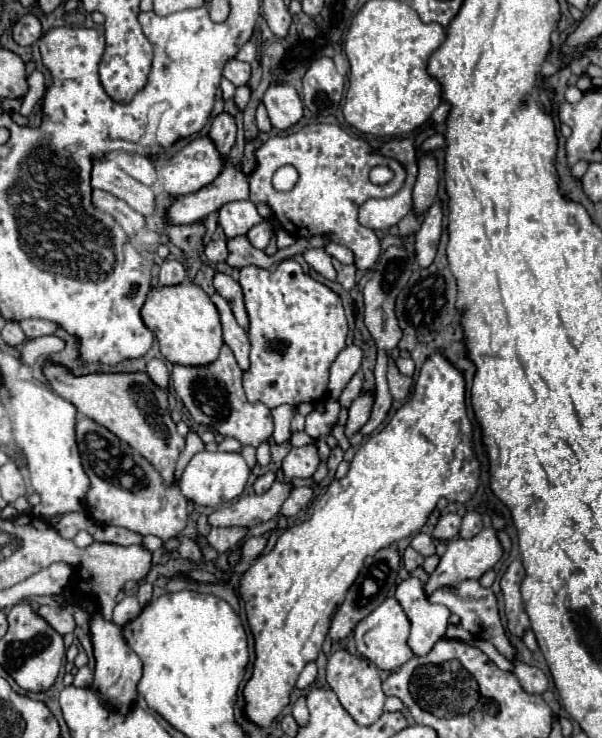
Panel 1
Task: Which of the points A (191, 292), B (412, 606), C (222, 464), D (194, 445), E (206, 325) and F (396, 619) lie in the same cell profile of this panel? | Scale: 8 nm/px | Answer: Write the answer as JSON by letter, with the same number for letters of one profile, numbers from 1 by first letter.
{"A":1,"B":2,"C":3,"D":4,"E":1,"F":5}

